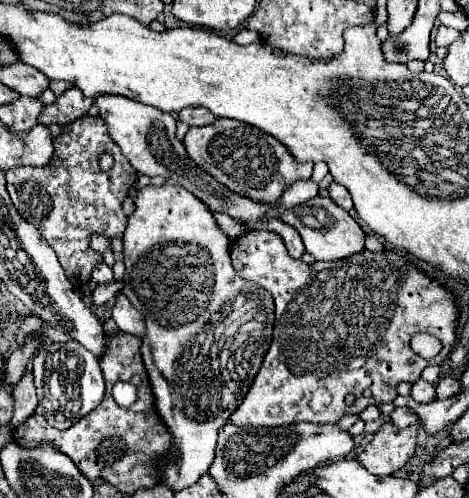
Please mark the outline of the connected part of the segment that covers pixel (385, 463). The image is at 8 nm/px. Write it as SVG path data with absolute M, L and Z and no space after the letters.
M389 422L381 426L379 432L375 432L373 440L367 444L367 448L357 456L357 460L361 462L361 466L365 466L365 470L369 470L373 476L391 476L395 474L399 468L403 468L409 458L415 452L415 444L417 444L417 426L407 426L407 428L393 428Z

